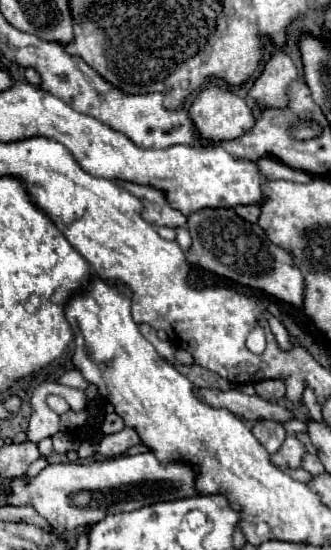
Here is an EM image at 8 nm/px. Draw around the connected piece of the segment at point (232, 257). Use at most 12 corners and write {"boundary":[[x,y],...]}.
{"boundary":[[234,209],[190,213],[188,265],[296,307],[302,273]]}

